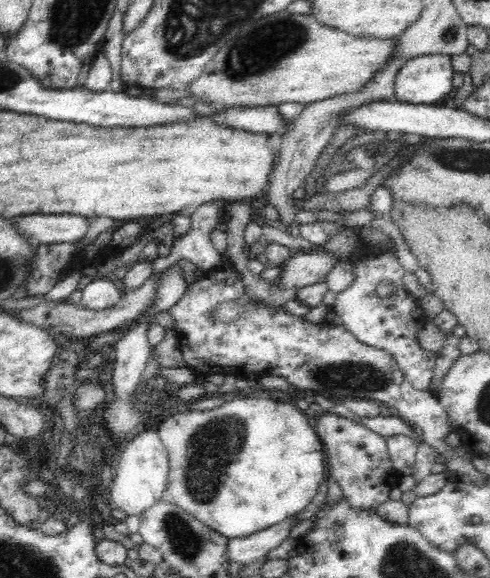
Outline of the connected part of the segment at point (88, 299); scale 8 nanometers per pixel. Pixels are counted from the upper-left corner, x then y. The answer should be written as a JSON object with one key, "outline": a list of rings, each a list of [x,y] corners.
{"outline":[[[94,279],[82,290],[81,305],[92,311],[114,307],[122,297],[121,288],[110,279]]]}

